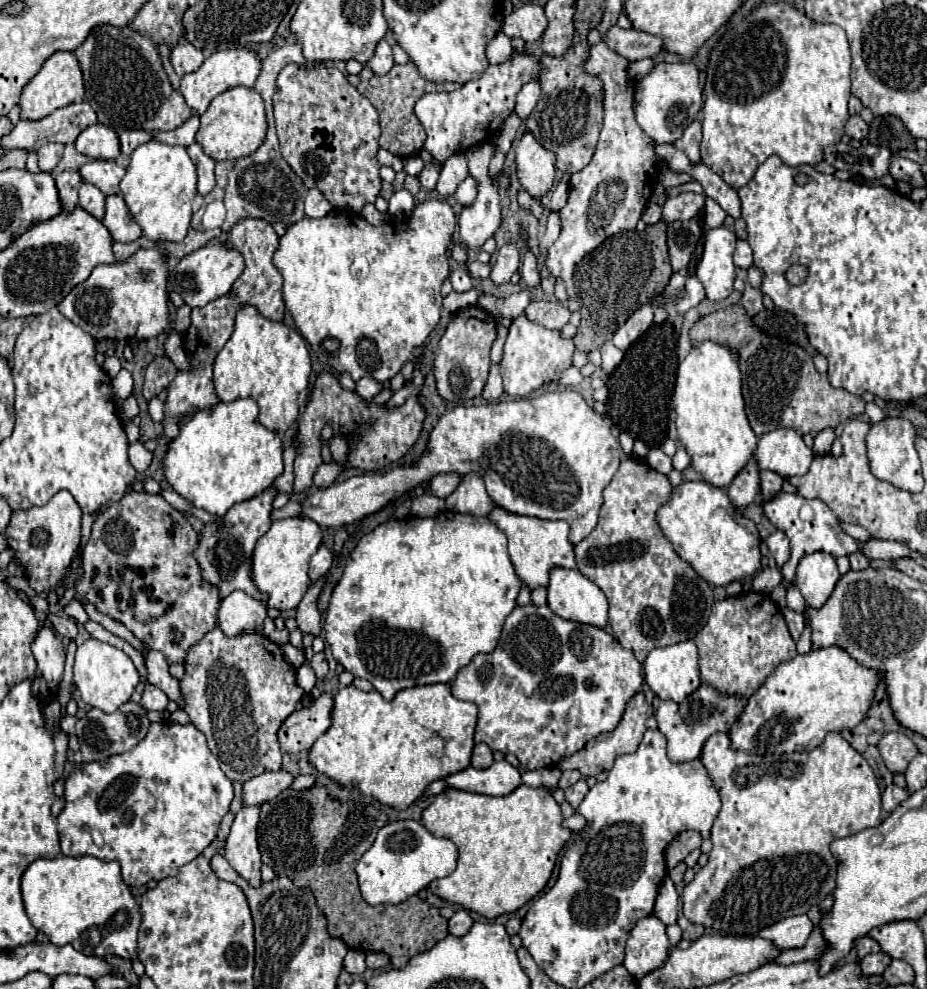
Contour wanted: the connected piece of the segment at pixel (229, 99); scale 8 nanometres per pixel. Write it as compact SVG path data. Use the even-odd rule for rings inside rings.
M234 87L214 97L210 107L200 115L200 129L194 141L214 161L226 161L254 153L262 145L264 137L266 137L266 113L262 97L254 89Z

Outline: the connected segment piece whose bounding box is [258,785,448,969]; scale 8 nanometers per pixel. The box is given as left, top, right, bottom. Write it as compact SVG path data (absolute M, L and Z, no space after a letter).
M316 785L306 791L286 789L260 807L258 847L262 863L272 867L276 875L286 875L298 887L312 891L318 909L326 915L330 935L342 939L348 949L382 951L390 955L396 969L402 969L414 955L428 951L448 935L448 921L434 905L416 895L398 907L372 907L362 899L354 867L386 823L388 817L378 811L376 803L338 803L328 797L324 787Z

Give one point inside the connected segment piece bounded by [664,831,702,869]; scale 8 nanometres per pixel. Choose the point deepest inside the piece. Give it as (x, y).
(679, 847)

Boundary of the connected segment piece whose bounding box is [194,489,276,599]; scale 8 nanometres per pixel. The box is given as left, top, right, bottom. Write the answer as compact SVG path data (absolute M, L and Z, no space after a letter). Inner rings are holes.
M262 491L262 495L256 495L254 499L248 499L246 503L236 503L222 519L222 523L208 523L202 537L200 537L200 545L194 553L194 557L198 559L200 567L202 567L202 575L208 583L216 585L220 589L220 597L224 599L226 595L230 595L234 589L242 589L244 593L256 597L256 599L266 599L266 595L262 595L250 577L250 569L252 569L252 551L254 551L254 543L270 529L270 511L272 511L272 499L274 499L274 491Z

